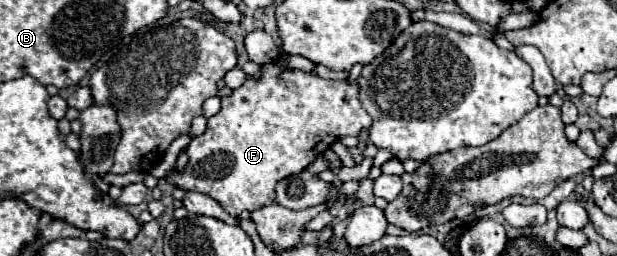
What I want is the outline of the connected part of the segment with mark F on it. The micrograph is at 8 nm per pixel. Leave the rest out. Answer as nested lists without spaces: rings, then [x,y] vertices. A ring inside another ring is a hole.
[[[281,61],[267,63],[261,69],[263,75],[259,81],[247,79],[229,97],[223,97],[223,107],[209,119],[207,131],[189,143],[187,167],[183,171],[173,169],[165,175],[167,183],[173,187],[213,197],[233,217],[239,217],[243,211],[271,205],[275,199],[275,185],[281,179],[301,173],[319,153],[331,147],[335,139],[343,135],[359,135],[359,131],[369,129],[373,121],[359,103],[357,85],[349,85],[347,81],[327,81],[297,69],[283,69]]]

